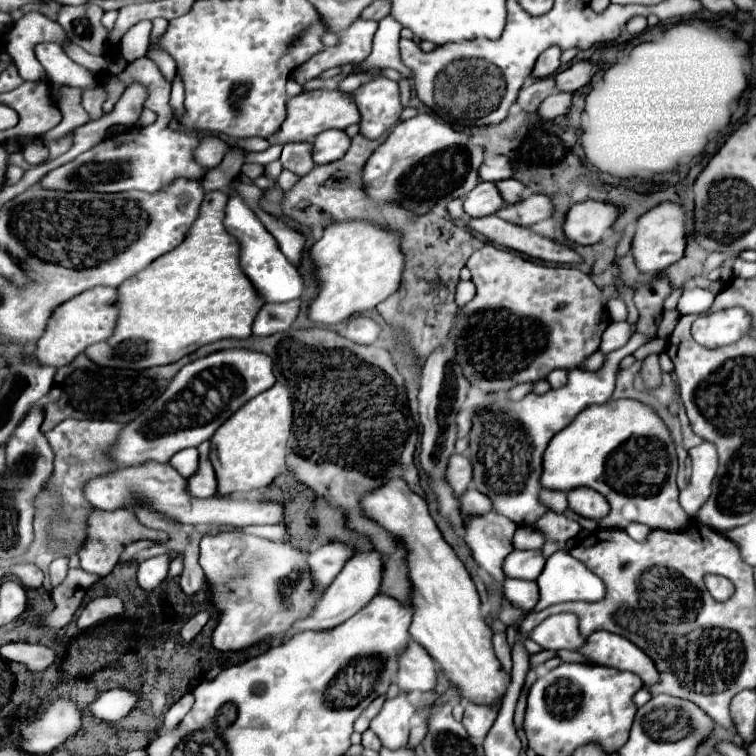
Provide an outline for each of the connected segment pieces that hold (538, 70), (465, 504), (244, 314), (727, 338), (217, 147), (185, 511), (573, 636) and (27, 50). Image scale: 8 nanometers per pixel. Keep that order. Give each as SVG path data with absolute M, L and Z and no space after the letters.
M556 45L548 47L548 49L538 57L532 75L534 75L534 77L550 77L550 75L554 75L554 73L558 71L558 67L560 67L560 55L562 55L562 51L560 51Z
M470 487L462 497L462 517L464 521L468 517L474 517L474 515L482 515L482 513L488 513L492 509L492 503L486 495L482 495L478 489Z
M206 193L190 235L174 251L158 257L118 287L120 319L114 335L84 351L94 363L148 369L174 363L218 339L252 335L252 323L264 299L240 267L240 243L224 227L226 203L226 193Z
M742 307L700 315L694 321L694 339L704 347L722 347L738 341L752 329L752 317Z
M208 137L202 141L202 145L198 145L194 157L200 165L204 165L206 169L214 169L222 157L226 155L226 151L230 149L230 145L218 137Z
M146 461L146 465L134 465L120 469L118 473L110 473L106 479L92 479L90 485L86 487L86 499L104 511L114 511L122 505L130 505L130 499L146 497L144 501L148 505L154 505L154 509L174 517L180 523L190 523L190 525L232 525L232 527L246 527L246 525L276 525L284 523L284 505L278 501L264 501L264 499L230 499L230 497L206 497L198 499L192 497L188 491L188 481L170 465L162 465L158 461Z
M560 613L552 615L546 621L542 621L536 631L530 631L530 639L542 645L542 649L568 649L578 651L584 645L584 639L578 631L578 617L572 613Z
M28 13L22 17L22 25L18 21L18 25L14 25L14 29L8 33L8 53L25 81L48 80L42 65L34 57L34 45L42 41L58 45L70 43L66 31L56 21L38 13Z

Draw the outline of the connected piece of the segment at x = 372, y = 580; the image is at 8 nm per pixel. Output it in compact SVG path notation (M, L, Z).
M364 551L364 553L356 553L346 567L338 573L338 577L330 583L330 587L324 591L322 599L318 601L316 609L310 613L310 617L296 621L294 627L290 629L290 637L302 631L324 631L324 629L332 629L336 625L340 625L342 621L346 621L348 617L352 617L354 613L358 613L358 609L362 609L374 595L378 595L380 591L380 583L382 583L382 571L384 571L384 563L382 563L382 553L380 551Z

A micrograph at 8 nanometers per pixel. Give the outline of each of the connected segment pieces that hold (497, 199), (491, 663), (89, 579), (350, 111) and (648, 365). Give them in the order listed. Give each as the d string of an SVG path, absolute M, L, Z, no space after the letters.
M480 183L478 187L474 187L464 201L464 211L470 217L486 217L496 213L498 209L502 209L506 203L502 201L502 195L498 193L496 183Z
M396 479L366 495L362 507L370 519L392 531L410 551L408 567L414 585L412 605L416 607L410 625L412 639L430 653L450 685L458 689L462 701L498 705L506 693L510 677L502 673L502 665L498 665L498 659L494 657L492 629L480 613L478 591L466 567L444 541L440 529L430 517L426 501L418 497L404 479Z
M70 569L68 577L64 583L54 587L52 591L52 601L54 601L54 611L44 617L44 623L50 629L60 629L72 621L74 611L80 607L86 591L98 581L98 575L86 573L84 569Z
M340 89L304 91L298 97L288 99L286 109L288 109L288 115L286 115L280 131L274 135L274 141L282 143L282 145L286 141L312 141L318 133L322 133L326 129L346 129L348 125L360 121L360 111L356 107L354 97Z
M648 355L642 365L642 377L648 389L660 385L660 365L658 365L658 355Z

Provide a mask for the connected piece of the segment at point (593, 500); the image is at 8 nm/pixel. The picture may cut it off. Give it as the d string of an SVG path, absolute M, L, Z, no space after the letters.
M578 487L568 491L568 509L586 519L602 519L610 513L608 501L590 487Z

